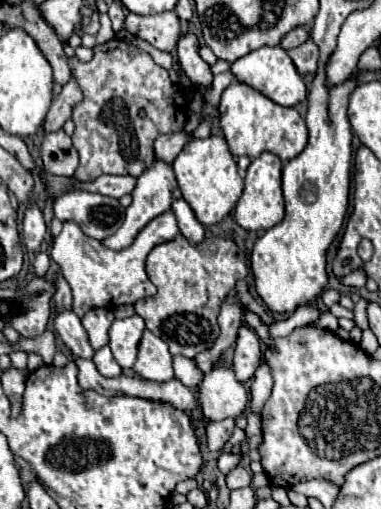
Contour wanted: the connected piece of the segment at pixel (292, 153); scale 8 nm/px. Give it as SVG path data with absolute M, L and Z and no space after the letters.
M233 81L221 97L219 105L219 123L229 145L229 151L235 157L247 155L249 159L259 157L269 151L277 155L281 161L289 161L297 157L307 145L307 127L301 115L291 107L281 107L267 99L263 93L251 89L249 85L241 85Z

